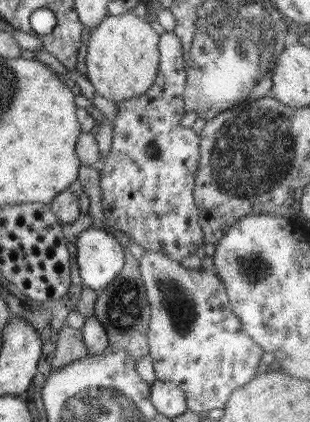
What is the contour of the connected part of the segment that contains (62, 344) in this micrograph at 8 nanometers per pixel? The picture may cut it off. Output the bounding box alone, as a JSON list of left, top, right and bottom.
[52,324,89,370]

